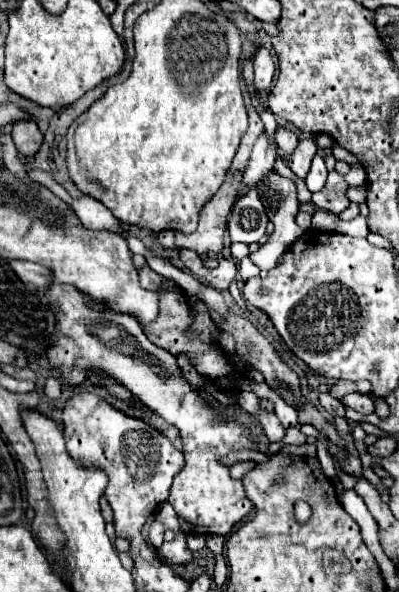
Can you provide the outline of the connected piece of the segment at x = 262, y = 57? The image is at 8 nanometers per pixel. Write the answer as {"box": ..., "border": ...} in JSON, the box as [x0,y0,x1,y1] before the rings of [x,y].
{"box":[253,47,275,91],"border":[[[261,47],[253,59],[253,69],[255,69],[255,89],[257,91],[267,91],[271,87],[273,81],[273,73],[275,73],[275,61],[269,53],[269,49]]]}

